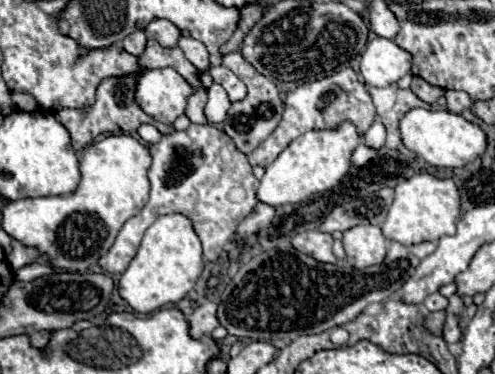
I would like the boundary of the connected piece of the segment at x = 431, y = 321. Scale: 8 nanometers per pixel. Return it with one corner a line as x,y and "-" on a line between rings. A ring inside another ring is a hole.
440,310
440,312
430,312
430,314
426,316
426,326
428,326
434,334
438,334
438,336
442,336
442,322
444,322
444,310

